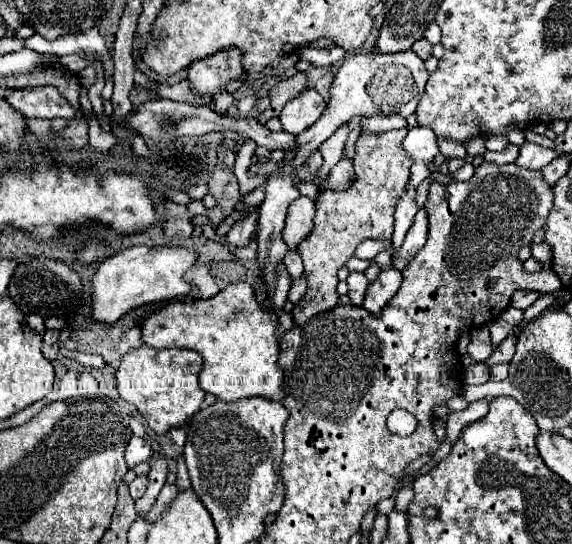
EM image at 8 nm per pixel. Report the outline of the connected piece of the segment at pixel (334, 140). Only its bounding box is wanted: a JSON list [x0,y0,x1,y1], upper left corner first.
[316,125,348,189]

